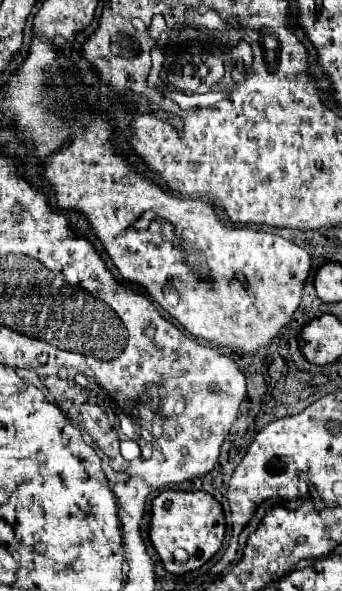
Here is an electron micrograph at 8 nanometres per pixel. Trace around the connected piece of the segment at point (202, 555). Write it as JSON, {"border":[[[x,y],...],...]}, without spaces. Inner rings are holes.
{"border":[[[162,491],[152,501],[148,535],[168,573],[184,575],[188,571],[200,569],[206,561],[210,561],[218,553],[224,541],[224,533],[226,525],[222,505],[206,491]],[[176,549],[184,549],[190,559],[186,563],[176,563],[174,561]]]}

